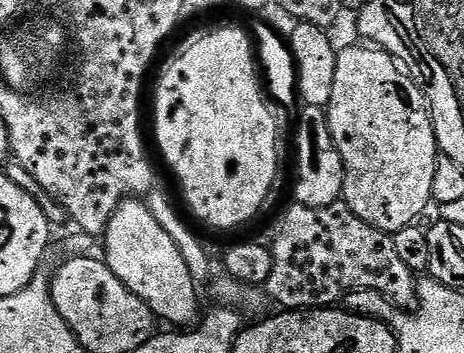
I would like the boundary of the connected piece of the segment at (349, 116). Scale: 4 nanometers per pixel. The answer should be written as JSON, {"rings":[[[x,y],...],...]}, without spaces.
{"rings":[[[362,45],[363,47],[347,47],[338,52],[335,56],[337,61],[337,73],[333,73],[333,93],[329,97],[326,105],[327,124],[329,125],[329,133],[333,137],[333,141],[337,145],[337,149],[341,153],[341,161],[343,162],[343,197],[342,202],[346,203],[349,209],[353,209],[353,213],[357,213],[357,217],[361,217],[361,221],[365,221],[369,225],[373,225],[377,229],[388,233],[394,233],[412,226],[423,215],[423,210],[427,206],[432,206],[433,200],[433,169],[437,169],[437,161],[441,154],[439,143],[435,140],[435,126],[431,124],[431,113],[427,106],[427,96],[424,95],[411,76],[406,70],[385,51],[380,51],[374,45]]]}

